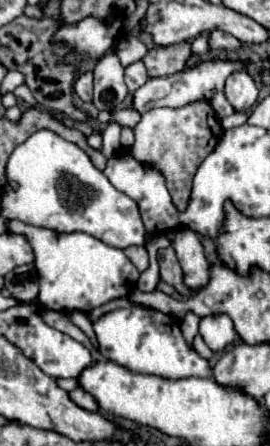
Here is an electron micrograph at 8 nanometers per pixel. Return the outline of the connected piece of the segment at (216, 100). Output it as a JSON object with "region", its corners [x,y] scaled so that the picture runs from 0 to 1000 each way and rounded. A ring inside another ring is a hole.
{"region":[[[800,209],[800,213],[785,217],[778,235],[785,235],[785,244],[793,244],[793,253],[800,253],[807,262],[859,258],[859,235],[852,235],[852,231],[844,231],[844,222],[830,217],[830,209]]]}

